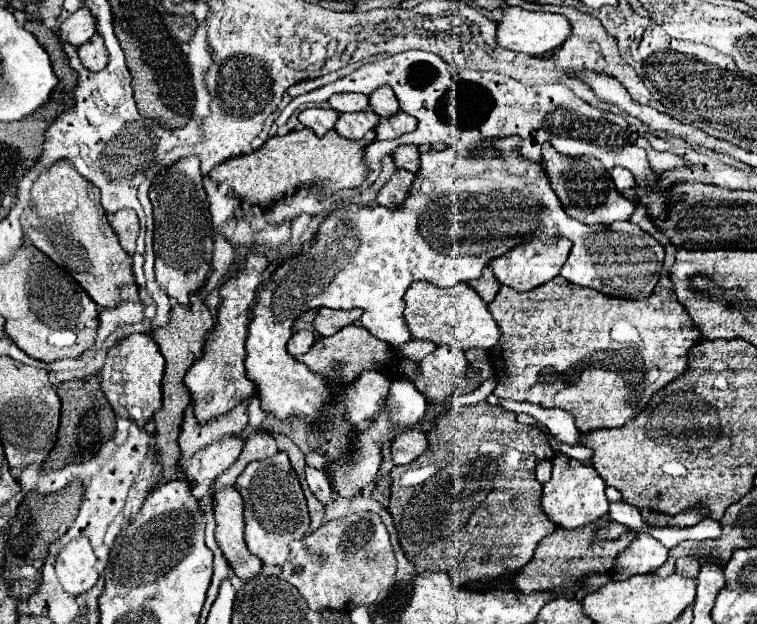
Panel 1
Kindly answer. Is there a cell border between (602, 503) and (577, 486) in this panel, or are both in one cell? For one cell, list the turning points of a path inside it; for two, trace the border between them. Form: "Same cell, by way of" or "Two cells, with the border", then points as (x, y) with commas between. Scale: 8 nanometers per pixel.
Same cell, by way of (591, 497)

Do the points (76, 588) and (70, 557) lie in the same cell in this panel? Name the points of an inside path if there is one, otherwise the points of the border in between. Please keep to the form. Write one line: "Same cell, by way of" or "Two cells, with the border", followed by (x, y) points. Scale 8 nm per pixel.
Same cell, by way of (75, 573)

